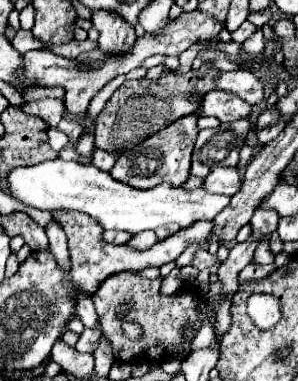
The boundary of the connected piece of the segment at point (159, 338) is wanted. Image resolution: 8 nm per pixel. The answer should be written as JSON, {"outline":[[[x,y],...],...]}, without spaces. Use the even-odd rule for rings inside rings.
{"outline":[[[118,273],[108,277],[100,289],[96,291],[96,295],[92,297],[96,311],[100,315],[100,325],[104,329],[104,335],[112,341],[112,349],[114,349],[114,359],[116,361],[136,361],[136,359],[150,359],[150,361],[164,361],[170,353],[172,353],[172,345],[178,343],[180,339],[180,327],[186,325],[186,321],[192,321],[198,329],[202,325],[202,311],[200,311],[200,299],[196,293],[188,291],[188,289],[180,289],[174,295],[160,295],[160,279],[150,281],[144,279],[138,273]],[[122,301],[134,301],[132,311],[126,315],[126,321],[134,321],[142,327],[142,337],[138,341],[130,339],[124,335],[122,331],[122,321],[116,317],[116,305]]]}

